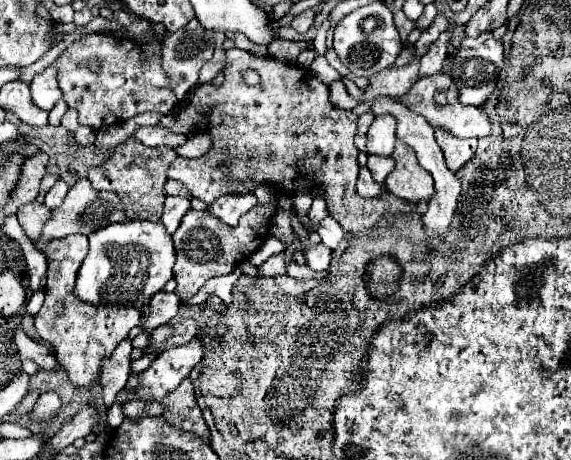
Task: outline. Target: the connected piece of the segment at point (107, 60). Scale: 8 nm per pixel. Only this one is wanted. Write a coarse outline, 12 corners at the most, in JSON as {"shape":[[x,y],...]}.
{"shape":[[106,33],[58,57],[58,83],[94,131],[178,103],[160,57]]}

